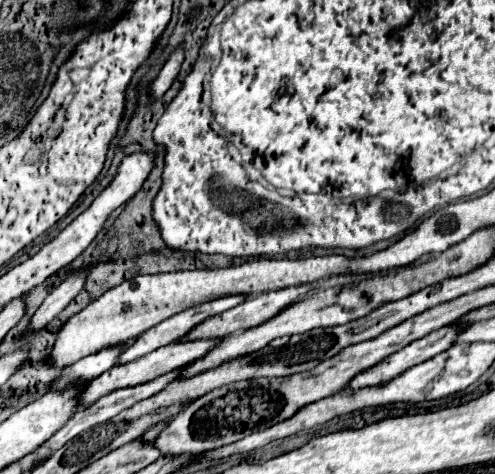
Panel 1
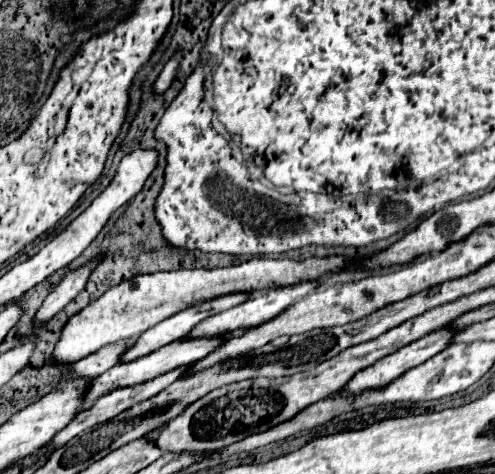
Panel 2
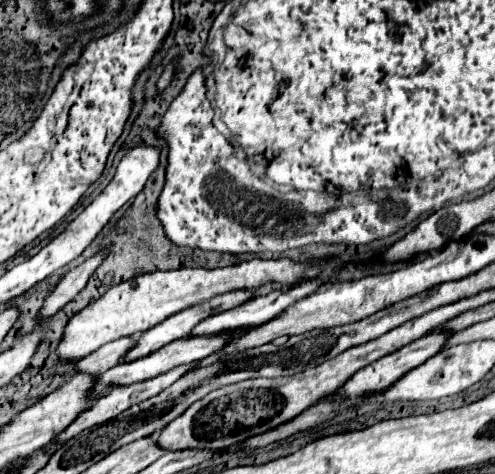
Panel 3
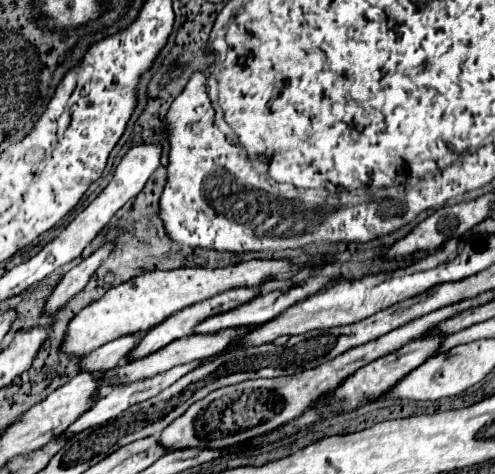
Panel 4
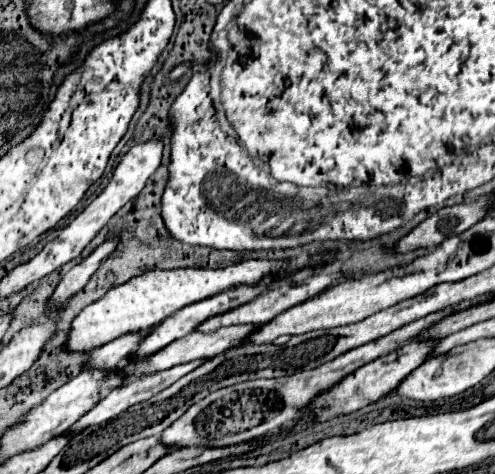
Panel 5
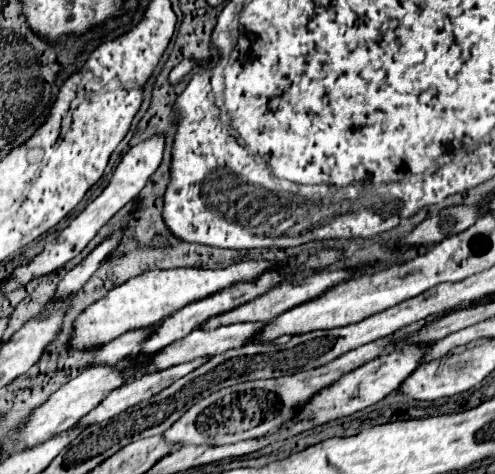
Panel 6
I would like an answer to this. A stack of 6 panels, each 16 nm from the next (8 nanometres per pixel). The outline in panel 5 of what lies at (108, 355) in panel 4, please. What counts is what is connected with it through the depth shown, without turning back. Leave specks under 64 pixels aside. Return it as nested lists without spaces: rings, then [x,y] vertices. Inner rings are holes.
[[[142,332],[136,334],[126,334],[120,336],[108,344],[104,344],[102,348],[96,348],[88,360],[82,364],[84,370],[110,370],[116,368],[118,364],[122,364],[126,360],[126,356],[130,352],[134,352],[138,348],[138,342],[142,338]]]

